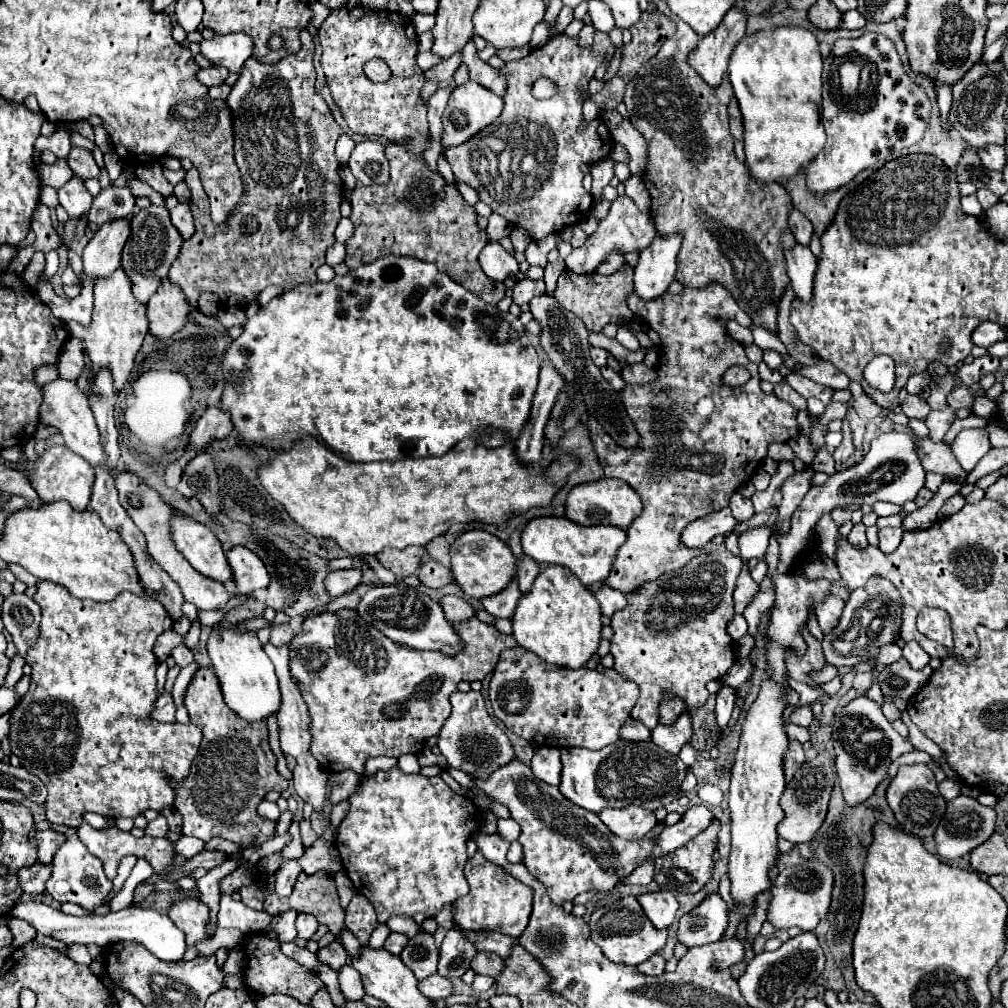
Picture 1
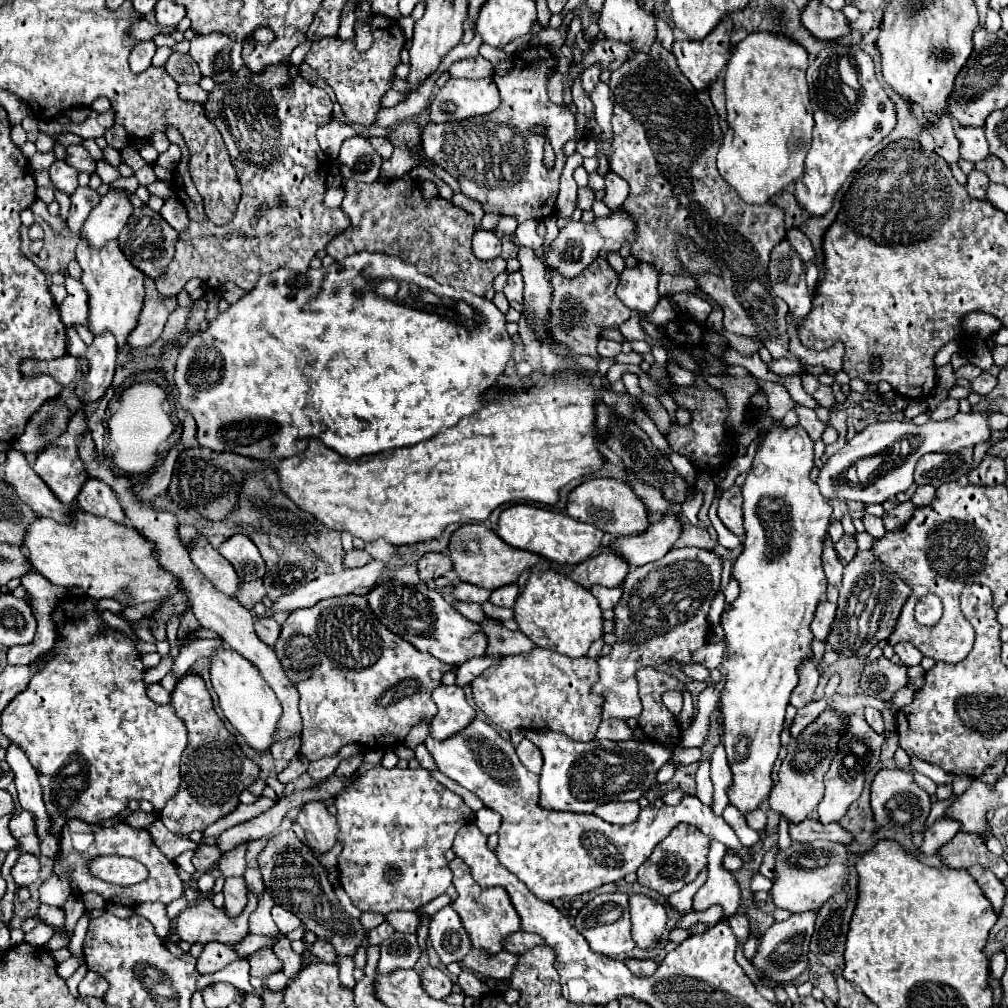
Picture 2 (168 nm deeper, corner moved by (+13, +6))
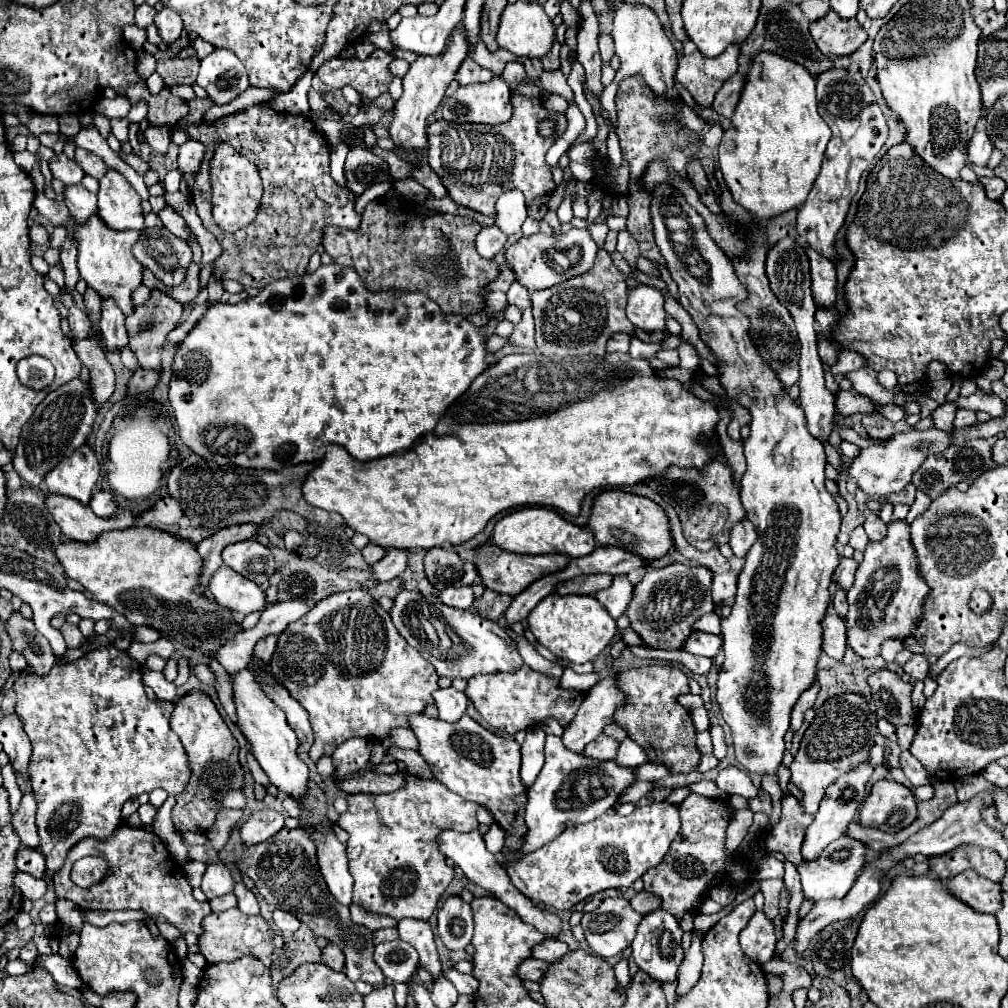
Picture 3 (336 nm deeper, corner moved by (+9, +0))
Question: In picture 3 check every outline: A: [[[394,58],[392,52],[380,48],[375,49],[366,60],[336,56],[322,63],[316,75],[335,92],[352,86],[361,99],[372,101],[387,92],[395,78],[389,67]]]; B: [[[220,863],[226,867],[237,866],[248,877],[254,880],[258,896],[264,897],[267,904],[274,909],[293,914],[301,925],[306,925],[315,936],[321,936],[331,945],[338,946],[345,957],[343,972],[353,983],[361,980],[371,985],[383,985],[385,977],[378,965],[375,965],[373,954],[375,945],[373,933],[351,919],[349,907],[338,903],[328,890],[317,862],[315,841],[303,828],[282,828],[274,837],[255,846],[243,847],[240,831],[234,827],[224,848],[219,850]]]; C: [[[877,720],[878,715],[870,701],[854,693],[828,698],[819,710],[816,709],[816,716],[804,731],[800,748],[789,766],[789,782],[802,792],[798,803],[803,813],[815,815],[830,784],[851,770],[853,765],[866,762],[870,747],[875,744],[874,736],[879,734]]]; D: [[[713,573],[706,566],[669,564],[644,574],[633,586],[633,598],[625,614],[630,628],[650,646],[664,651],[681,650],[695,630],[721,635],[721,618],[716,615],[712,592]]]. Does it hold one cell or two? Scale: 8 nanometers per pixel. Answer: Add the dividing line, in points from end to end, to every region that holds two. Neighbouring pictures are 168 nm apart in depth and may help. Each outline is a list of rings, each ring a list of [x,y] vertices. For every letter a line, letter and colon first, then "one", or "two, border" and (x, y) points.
A: one
B: one
C: one
D: two, border (713, 611), (704, 613), (693, 624), (694, 631)

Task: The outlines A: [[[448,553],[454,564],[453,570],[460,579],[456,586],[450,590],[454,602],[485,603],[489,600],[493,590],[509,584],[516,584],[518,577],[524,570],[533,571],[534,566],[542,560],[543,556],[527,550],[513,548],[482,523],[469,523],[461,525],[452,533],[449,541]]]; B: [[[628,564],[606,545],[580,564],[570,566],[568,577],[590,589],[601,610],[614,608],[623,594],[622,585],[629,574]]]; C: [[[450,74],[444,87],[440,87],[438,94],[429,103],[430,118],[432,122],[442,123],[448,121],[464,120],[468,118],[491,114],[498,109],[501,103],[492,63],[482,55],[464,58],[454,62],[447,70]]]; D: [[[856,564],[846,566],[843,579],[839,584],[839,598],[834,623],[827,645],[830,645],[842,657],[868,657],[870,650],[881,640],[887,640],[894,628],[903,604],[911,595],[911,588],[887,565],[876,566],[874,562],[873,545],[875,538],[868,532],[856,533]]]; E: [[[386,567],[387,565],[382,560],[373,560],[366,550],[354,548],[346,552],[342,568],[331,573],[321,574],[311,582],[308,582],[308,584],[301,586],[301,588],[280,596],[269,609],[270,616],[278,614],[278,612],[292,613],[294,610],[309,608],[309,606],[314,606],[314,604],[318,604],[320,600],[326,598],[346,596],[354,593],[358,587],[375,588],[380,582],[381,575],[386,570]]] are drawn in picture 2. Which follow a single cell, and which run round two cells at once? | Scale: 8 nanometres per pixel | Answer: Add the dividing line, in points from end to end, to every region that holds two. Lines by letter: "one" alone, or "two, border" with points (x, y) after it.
A: two, border (460, 581), (481, 585), (491, 590)
B: two, border (620, 587), (618, 585), (606, 587), (595, 584), (589, 588)
C: two, border (450, 77), (469, 79), (492, 77)
D: one
E: two, border (372, 559), (358, 567), (343, 567)

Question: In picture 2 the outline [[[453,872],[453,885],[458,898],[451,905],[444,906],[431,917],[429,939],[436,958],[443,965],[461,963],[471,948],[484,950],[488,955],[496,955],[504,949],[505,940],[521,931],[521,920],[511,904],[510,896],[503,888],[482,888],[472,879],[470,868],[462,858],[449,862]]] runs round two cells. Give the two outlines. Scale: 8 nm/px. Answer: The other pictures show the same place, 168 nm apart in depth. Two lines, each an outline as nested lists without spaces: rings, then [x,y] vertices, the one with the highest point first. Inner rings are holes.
[[[454,858],[449,862],[449,868],[453,872],[453,885],[456,887],[458,898],[451,906],[458,911],[462,925],[472,948],[484,950],[488,955],[496,955],[504,949],[505,940],[512,934],[521,931],[521,920],[516,909],[511,904],[510,896],[503,888],[482,888],[472,879],[470,868],[462,858]]]
[[[451,905],[444,906],[431,917],[429,939],[436,958],[443,965],[461,963],[472,948],[470,937],[462,925],[458,911]]]

